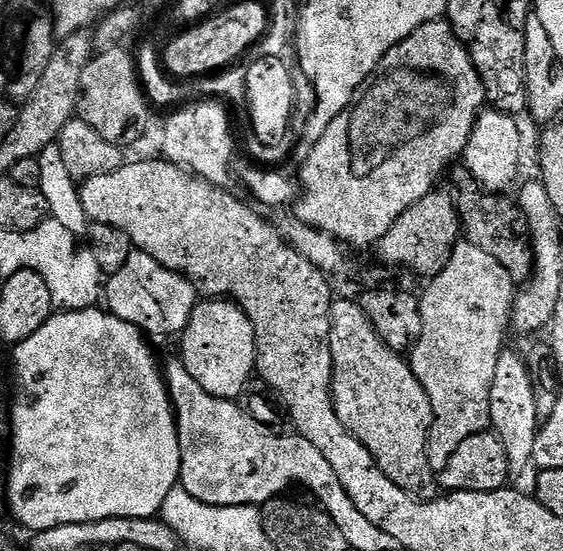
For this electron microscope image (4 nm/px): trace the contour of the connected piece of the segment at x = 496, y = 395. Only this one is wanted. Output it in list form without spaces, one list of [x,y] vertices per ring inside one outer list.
[[[510,349],[503,350],[496,361],[496,377],[492,377],[490,422],[494,434],[504,445],[504,453],[508,453],[508,465],[514,473],[524,470],[526,466],[529,468],[534,461],[534,446],[540,426],[534,384],[532,372],[526,368],[525,358]]]

